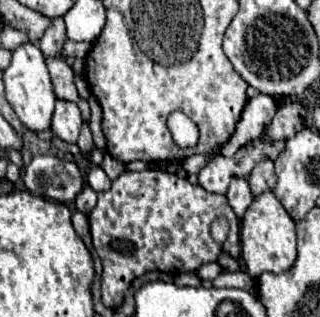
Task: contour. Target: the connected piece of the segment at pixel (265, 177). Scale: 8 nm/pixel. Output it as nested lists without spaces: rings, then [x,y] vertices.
[[[262,160],[258,162],[250,176],[248,176],[248,182],[252,184],[252,194],[258,196],[260,192],[264,190],[272,190],[276,186],[276,172],[274,172],[274,162],[272,160]]]

